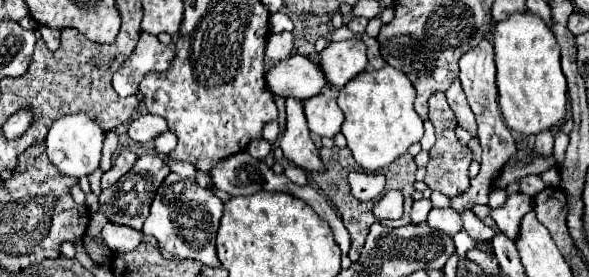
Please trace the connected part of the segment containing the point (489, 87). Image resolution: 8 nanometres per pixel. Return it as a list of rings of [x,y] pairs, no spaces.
[[[483,38],[479,46],[471,48],[459,58],[459,80],[463,84],[463,92],[467,96],[467,102],[471,106],[471,112],[475,114],[477,120],[477,138],[483,150],[483,160],[481,160],[481,172],[477,174],[475,180],[471,180],[469,190],[451,199],[451,208],[461,214],[472,209],[475,205],[487,205],[489,195],[493,190],[493,178],[499,174],[503,164],[517,152],[515,140],[511,135],[511,130],[507,129],[501,110],[497,104],[497,84],[495,84],[495,62],[493,62],[493,46],[489,40]]]

